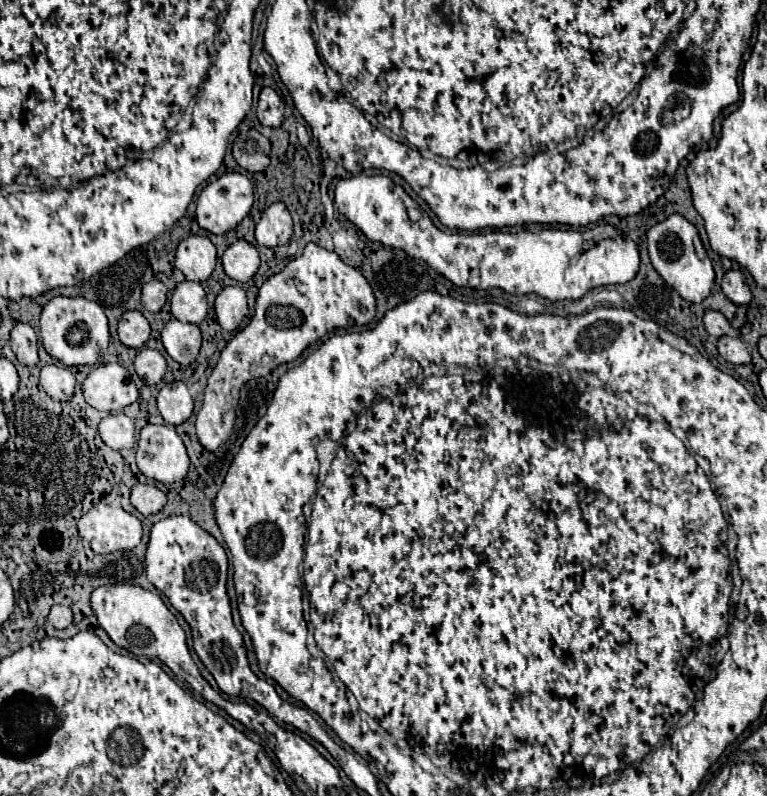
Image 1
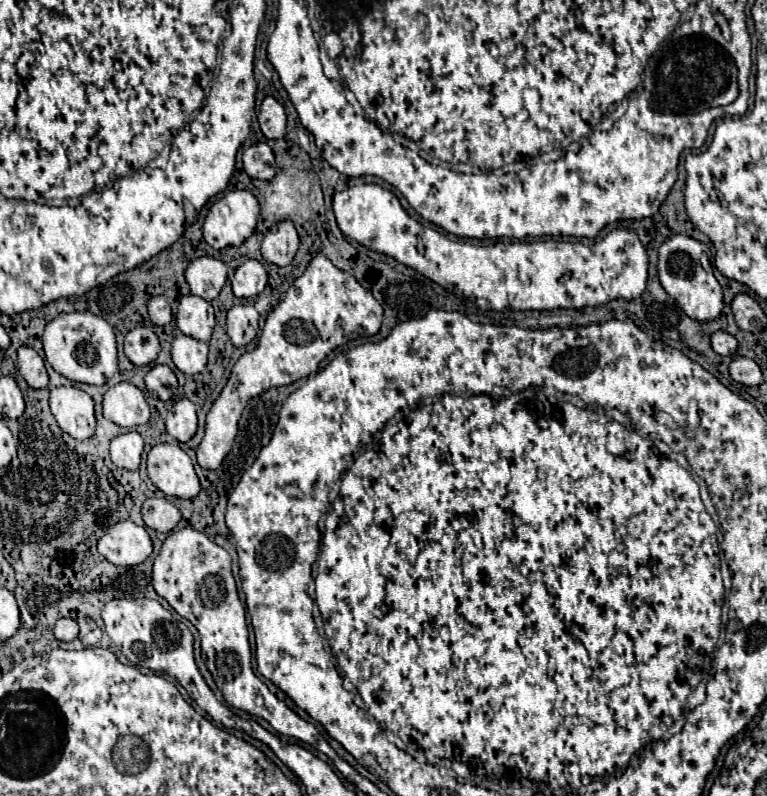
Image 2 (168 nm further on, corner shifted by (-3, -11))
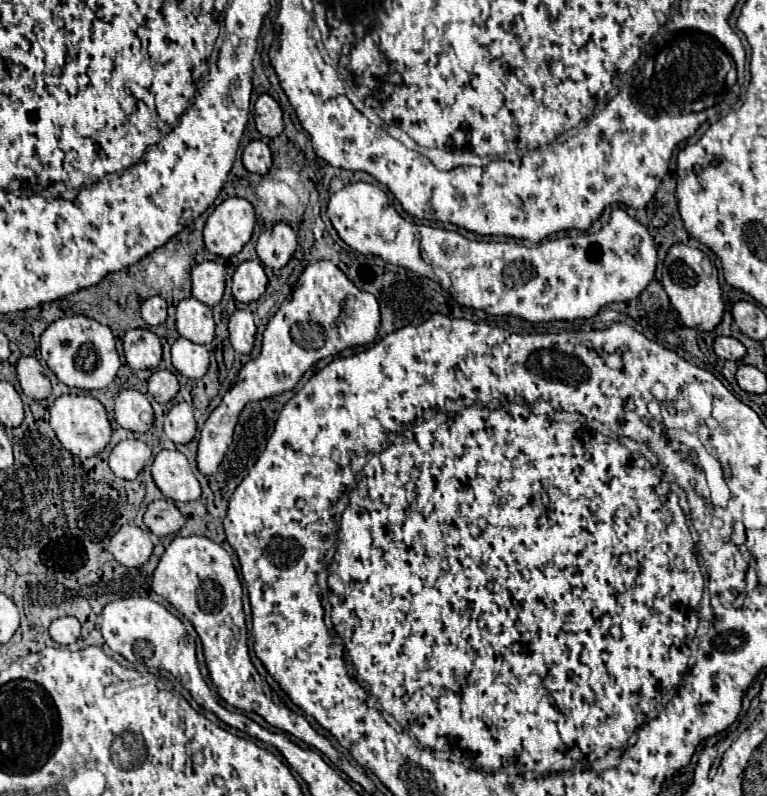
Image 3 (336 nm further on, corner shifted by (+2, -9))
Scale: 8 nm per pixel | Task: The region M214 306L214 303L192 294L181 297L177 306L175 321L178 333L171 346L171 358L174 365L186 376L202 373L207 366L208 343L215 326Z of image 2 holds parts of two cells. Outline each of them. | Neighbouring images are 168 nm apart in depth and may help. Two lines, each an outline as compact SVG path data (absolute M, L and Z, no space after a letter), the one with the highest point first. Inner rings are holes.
M196 295L181 297L175 316L178 332L208 344L215 326L214 306Z
M181 332L176 334L171 346L174 365L186 376L202 373L207 366L209 346Z

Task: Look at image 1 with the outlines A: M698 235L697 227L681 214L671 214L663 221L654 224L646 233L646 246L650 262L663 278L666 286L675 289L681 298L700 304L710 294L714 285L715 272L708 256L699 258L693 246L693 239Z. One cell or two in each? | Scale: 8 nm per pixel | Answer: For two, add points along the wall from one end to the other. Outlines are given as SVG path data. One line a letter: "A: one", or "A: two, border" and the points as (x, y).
A: one

